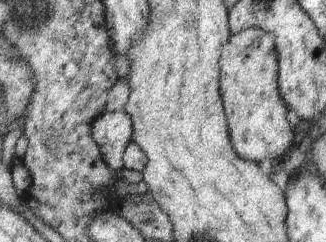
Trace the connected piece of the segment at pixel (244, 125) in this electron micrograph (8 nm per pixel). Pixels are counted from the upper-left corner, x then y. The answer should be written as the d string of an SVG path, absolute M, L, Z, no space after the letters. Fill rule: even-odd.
M249 28L240 33L232 33L229 43L225 45L225 57L221 57L221 71L223 71L223 77L221 77L221 93L225 93L225 111L227 111L227 117L229 117L229 127L231 127L231 137L233 137L233 147L237 149L237 153L241 153L241 157L245 157L245 139L255 139L257 143L257 149L263 151L263 153L277 153L277 151L283 151L291 145L293 141L293 129L287 121L287 105L284 102L284 98L281 97L280 93L280 59L276 51L276 38L273 33L263 30L261 28Z

